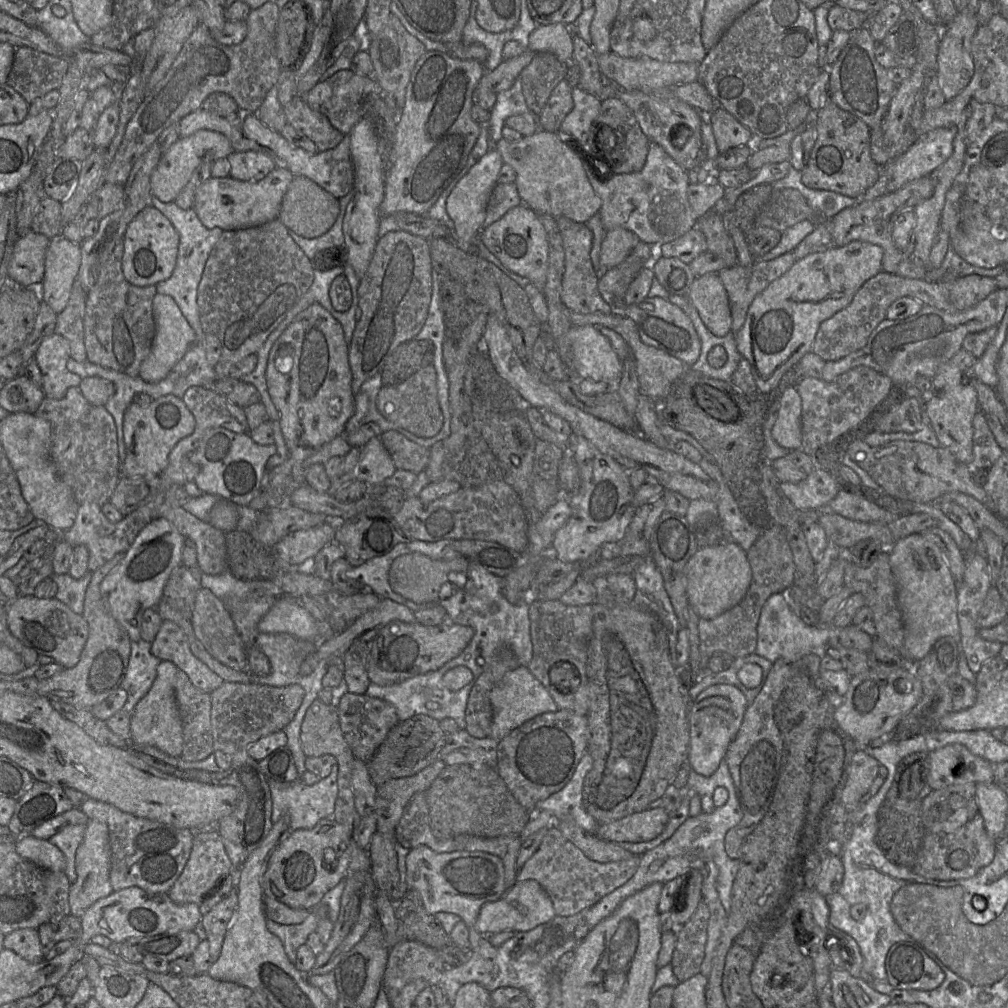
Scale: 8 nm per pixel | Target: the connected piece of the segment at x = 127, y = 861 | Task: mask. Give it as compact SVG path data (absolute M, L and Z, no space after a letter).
M88 798L78 808L87 815L89 821L105 823L109 830L110 871L109 880L113 892L127 887L139 887L151 894L167 894L181 875L191 853L195 832L188 828L175 828L167 824L137 817L123 812L111 804Z

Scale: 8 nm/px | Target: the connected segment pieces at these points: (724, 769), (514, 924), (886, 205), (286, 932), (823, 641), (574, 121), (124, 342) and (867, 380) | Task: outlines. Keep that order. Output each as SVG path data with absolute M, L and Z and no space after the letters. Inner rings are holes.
M723 759L717 770L708 777L691 769L686 788L680 791L683 792L684 797L697 794L701 799L702 812L695 817L688 817L669 839L644 853L640 857L637 871L625 884L605 895L594 905L582 910L582 920L590 930L609 917L627 897L655 882L666 883L678 877L685 877L692 870L693 859L701 859L703 862L713 861L716 864L719 869L716 888L725 911L727 913L730 911L732 886L739 869L739 859L728 857L724 839L727 831L740 822L743 812L726 761ZM717 787L724 787L728 790L727 802L719 808L715 808L713 804L713 793Z
M518 881L503 897L497 901L485 903L481 907L474 928L482 935L493 935L503 931L525 932L538 925L545 925L555 916L550 898L536 881Z
M928 175L909 182L893 193L870 201L859 200L855 205L840 211L830 219L835 247L845 246L852 241L863 241L880 246L883 249L882 271L896 274L903 252L893 242L891 235L893 222L902 211L913 209L922 201L930 198L933 191L934 182Z
M313 909L307 918L299 924L283 925L266 919L267 930L282 943L286 956L295 963L297 949L306 943L308 936L316 931L319 914Z
M786 591L774 593L761 609L755 653L767 658L772 663L781 658L789 664L793 664L813 652L822 655L824 646L828 644L835 631L840 631L840 627L821 623L814 626L806 624L791 608Z
M580 87L573 88L572 98L573 109L564 118L559 130L586 145L591 128L600 114L602 101Z
M124 239L117 242L97 281L87 293L84 345L86 360L90 363L136 377L155 335L152 300L157 293L157 284L135 286L129 283L122 271L123 254Z
M857 366L832 381L802 377L796 388L802 402L801 449L812 456L821 446L831 443L867 419L893 387L892 380L867 366Z

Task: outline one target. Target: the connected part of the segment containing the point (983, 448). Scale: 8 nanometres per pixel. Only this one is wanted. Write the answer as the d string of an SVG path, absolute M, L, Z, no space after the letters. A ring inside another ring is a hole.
M977 411L973 417L973 459L970 465L972 469L990 469L1003 453L991 432L984 413Z

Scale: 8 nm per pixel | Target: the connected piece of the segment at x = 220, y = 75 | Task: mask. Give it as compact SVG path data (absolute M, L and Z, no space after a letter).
M273 2L251 9L246 19L245 38L231 46L216 42L207 27L199 22L163 79L147 93L127 122L121 144L105 170L104 182L123 186L134 163L157 141L159 135L172 124L179 123L184 116L200 109L211 93L226 93L233 98L239 112L255 114L281 73L275 48L279 10Z

